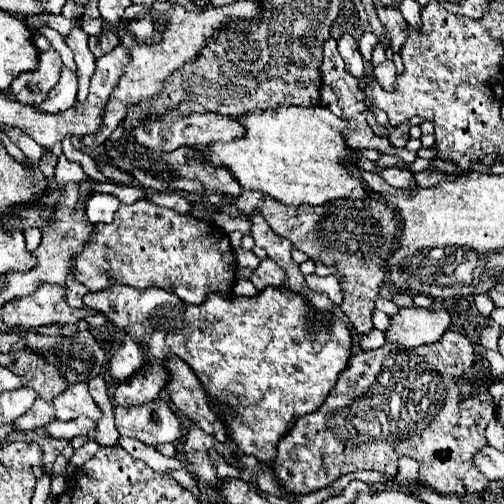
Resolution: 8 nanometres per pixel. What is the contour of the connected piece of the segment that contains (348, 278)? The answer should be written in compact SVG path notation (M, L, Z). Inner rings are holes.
M260 190L242 192L234 204L238 204L238 208L246 214L258 210L270 228L276 234L288 238L296 250L304 252L312 262L320 262L336 270L344 290L344 302L340 306L342 312L350 318L358 334L372 332L374 302L380 298L380 288L386 282L386 260L390 258L390 250L394 250L398 234L398 222L394 218L394 210L388 204L376 198L340 198L326 202L324 206L294 208L268 198L268 194L260 194Z

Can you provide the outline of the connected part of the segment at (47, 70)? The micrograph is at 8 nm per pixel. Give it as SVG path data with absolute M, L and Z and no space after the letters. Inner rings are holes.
M56 50L40 52L40 64L34 72L24 72L12 82L12 92L18 102L28 106L38 106L48 96L50 88L58 82L62 70L62 60Z

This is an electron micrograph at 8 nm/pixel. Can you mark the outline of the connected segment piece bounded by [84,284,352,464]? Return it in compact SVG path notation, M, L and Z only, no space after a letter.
M116 284L102 292L88 292L84 296L84 304L106 314L118 328L122 328L136 342L148 348L148 360L144 364L146 368L142 368L138 374L116 388L114 402L118 406L128 410L132 406L156 400L160 390L168 382L168 372L162 364L168 356L176 354L190 364L198 380L202 380L206 394L224 402L230 408L228 434L234 444L242 448L244 454L254 456L266 464L276 458L276 444L282 436L288 434L288 428L292 428L300 416L322 406L330 390L336 386L340 372L346 370L348 358L352 354L352 334L346 322L336 316L328 318L328 322L320 322L320 318L316 318L316 314L308 310L308 302L304 302L300 294L292 294L292 290L284 288L266 288L252 298L222 298L218 294L210 294L206 302L202 302L200 306L192 306L166 290L136 290Z

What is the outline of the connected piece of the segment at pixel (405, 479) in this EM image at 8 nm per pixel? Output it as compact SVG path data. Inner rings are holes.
M402 458L400 460L396 482L404 490L408 490L408 486L412 486L412 482L418 482L418 464L412 458Z

